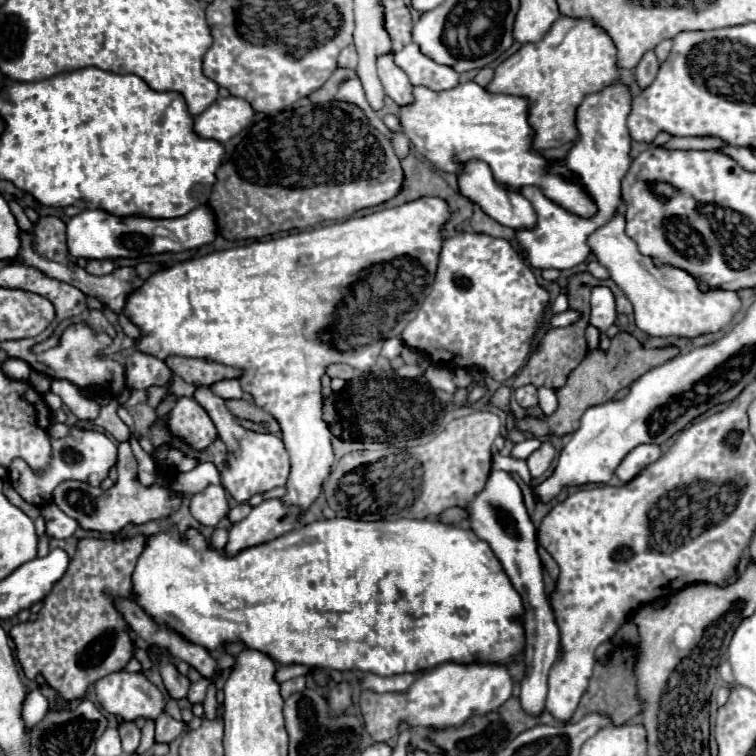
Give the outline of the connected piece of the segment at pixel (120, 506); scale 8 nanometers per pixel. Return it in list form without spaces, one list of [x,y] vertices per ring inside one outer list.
[[[128,440],[118,444],[118,456],[120,456],[118,480],[112,488],[102,490],[100,486],[94,488],[86,482],[68,480],[68,482],[62,482],[54,490],[54,504],[64,514],[74,518],[82,530],[94,530],[94,532],[100,532],[100,534],[114,534],[114,532],[122,530],[126,524],[140,526],[140,524],[148,524],[148,522],[170,520],[170,516],[174,512],[178,512],[180,506],[182,506],[180,494],[176,494],[170,486],[164,486],[160,482],[144,486],[138,480],[138,460],[136,460]]]

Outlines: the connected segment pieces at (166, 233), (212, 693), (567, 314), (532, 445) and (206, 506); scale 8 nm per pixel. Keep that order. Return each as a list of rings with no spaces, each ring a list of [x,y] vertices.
[[[198,206],[190,214],[174,220],[150,220],[150,218],[118,218],[104,210],[84,210],[70,218],[66,224],[66,236],[68,236],[68,250],[76,258],[138,258],[138,256],[150,256],[160,252],[182,252],[182,250],[194,250],[202,244],[210,244],[216,236],[214,226],[214,214],[208,206]]]
[[[210,682],[210,688],[208,688],[206,700],[204,700],[204,718],[208,718],[208,720],[216,720],[216,714],[218,714],[216,686],[214,686],[214,682]]]
[[[568,309],[565,312],[556,314],[549,320],[550,328],[566,327],[576,322],[581,317],[578,311]]]
[[[528,438],[528,440],[524,440],[524,442],[520,442],[520,444],[516,444],[514,446],[514,450],[512,450],[512,456],[514,458],[522,458],[522,460],[526,460],[534,450],[538,450],[542,446],[542,442],[538,440],[538,438]]]
[[[208,486],[204,492],[194,494],[190,500],[192,516],[204,526],[216,526],[222,518],[226,518],[228,510],[230,506],[224,486]]]

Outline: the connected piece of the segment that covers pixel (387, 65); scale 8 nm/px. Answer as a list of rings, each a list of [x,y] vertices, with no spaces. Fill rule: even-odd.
[[[392,54],[390,56],[382,56],[378,60],[378,76],[380,76],[380,82],[382,82],[384,90],[386,90],[386,94],[398,106],[408,106],[410,102],[414,102],[412,84],[408,80],[408,76],[394,64]]]

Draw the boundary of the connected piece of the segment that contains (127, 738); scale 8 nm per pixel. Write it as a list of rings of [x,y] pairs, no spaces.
[[[120,722],[118,724],[120,740],[122,740],[122,750],[124,752],[136,752],[140,744],[140,730],[136,728],[134,722]]]

